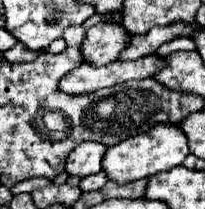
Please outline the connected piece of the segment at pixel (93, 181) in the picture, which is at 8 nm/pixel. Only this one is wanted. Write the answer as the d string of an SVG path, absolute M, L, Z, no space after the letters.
M99 171L99 173L91 175L91 177L83 177L81 183L79 183L79 189L81 189L83 193L87 193L87 191L97 191L97 189L101 189L105 183L107 183L107 175L105 175L103 171Z

